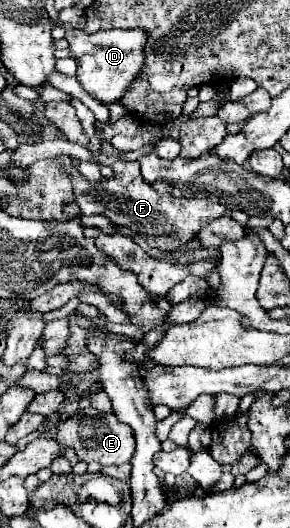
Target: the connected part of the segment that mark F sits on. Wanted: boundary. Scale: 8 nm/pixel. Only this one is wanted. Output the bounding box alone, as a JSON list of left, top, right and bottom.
[58,156,226,252]

